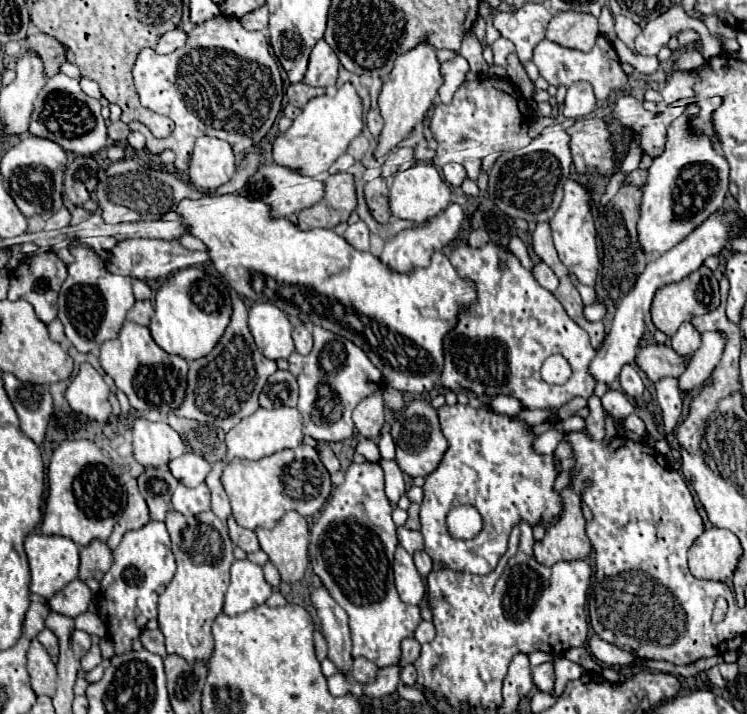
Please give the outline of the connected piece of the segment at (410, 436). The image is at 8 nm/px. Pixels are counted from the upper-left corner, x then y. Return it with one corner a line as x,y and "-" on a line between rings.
411,400
401,412
399,416
393,420
391,424
391,436
395,440
395,446
397,446
397,456
395,456
395,462
399,464
401,472
409,474
409,476
427,476
431,474
445,450
449,448
445,436
441,434
441,426
439,426
439,418
437,418
437,410
427,402
427,400

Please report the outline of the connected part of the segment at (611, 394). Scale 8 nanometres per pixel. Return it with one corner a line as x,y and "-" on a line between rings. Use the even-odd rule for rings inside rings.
607,390
605,396
601,398
601,406
613,418
617,428
619,428
619,420
625,420
629,414
635,412
635,406
619,390

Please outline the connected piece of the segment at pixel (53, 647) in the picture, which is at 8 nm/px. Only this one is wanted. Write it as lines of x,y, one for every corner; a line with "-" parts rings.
45,628
45,630
41,630
39,632
39,636
37,636
37,640
43,644
43,648
49,652
49,656
57,656
59,654
59,644
57,644
57,636
49,630
49,628

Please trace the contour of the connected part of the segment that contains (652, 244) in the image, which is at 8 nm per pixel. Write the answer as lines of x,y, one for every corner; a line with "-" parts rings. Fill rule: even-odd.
689,104
685,114
669,126
665,152
655,158
649,168
649,180
643,188
637,222
637,240
647,256
653,252
663,254
679,244
685,236
691,234
691,230
703,224
707,216
715,214
725,202
729,164
721,154
713,150
707,136
697,136
689,128
687,116
693,112
699,112
699,108
695,104
-
673,200
677,202
677,210

